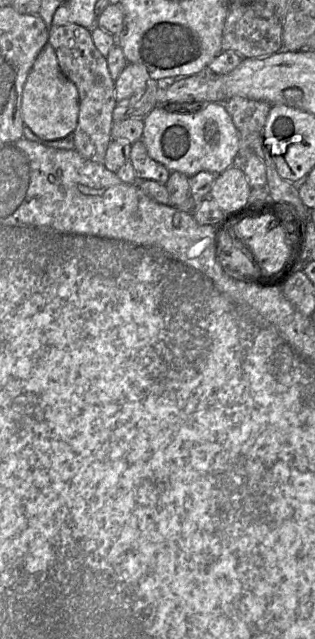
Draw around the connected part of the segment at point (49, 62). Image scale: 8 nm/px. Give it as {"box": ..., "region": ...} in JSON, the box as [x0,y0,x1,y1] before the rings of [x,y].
{"box":[22,43,79,140],"region":[[[47,43],[38,54],[22,92],[24,125],[44,140],[61,139],[73,133],[79,115],[78,90],[60,70],[54,48]]]}

